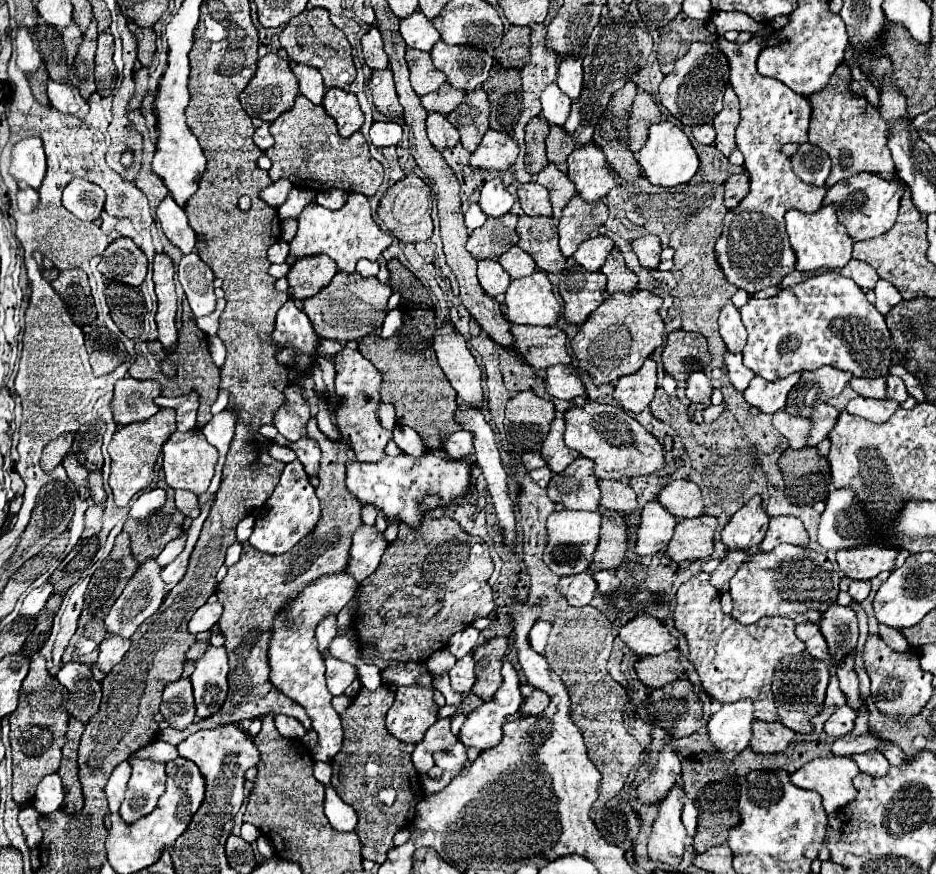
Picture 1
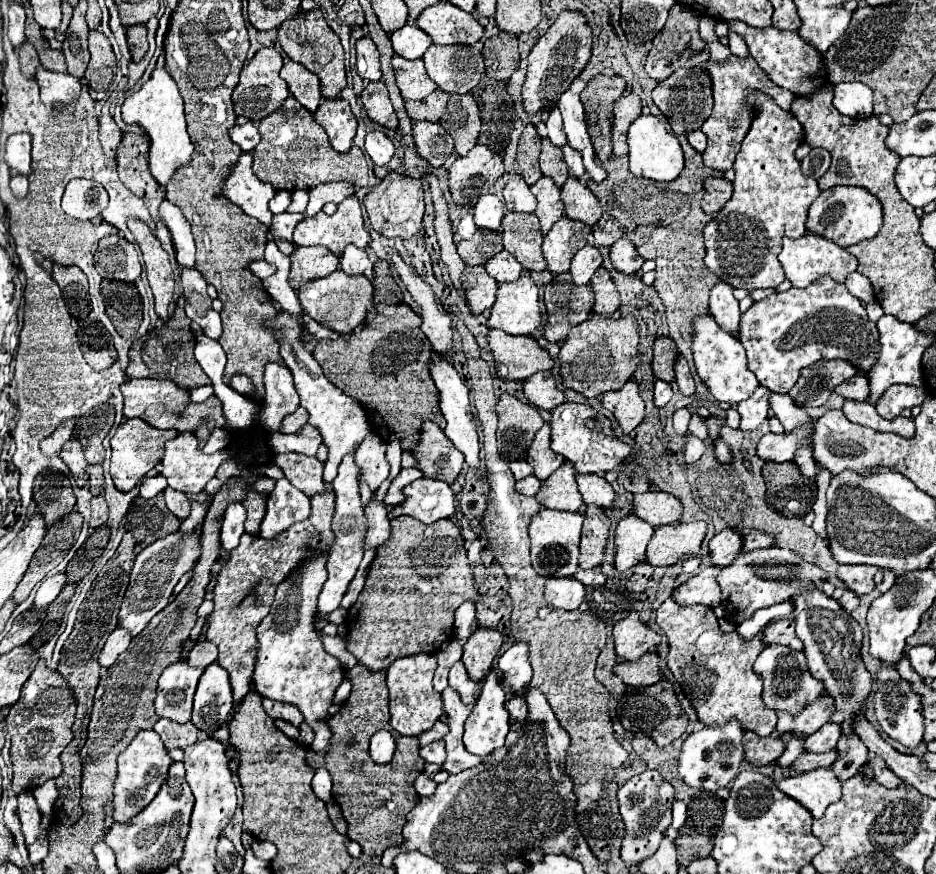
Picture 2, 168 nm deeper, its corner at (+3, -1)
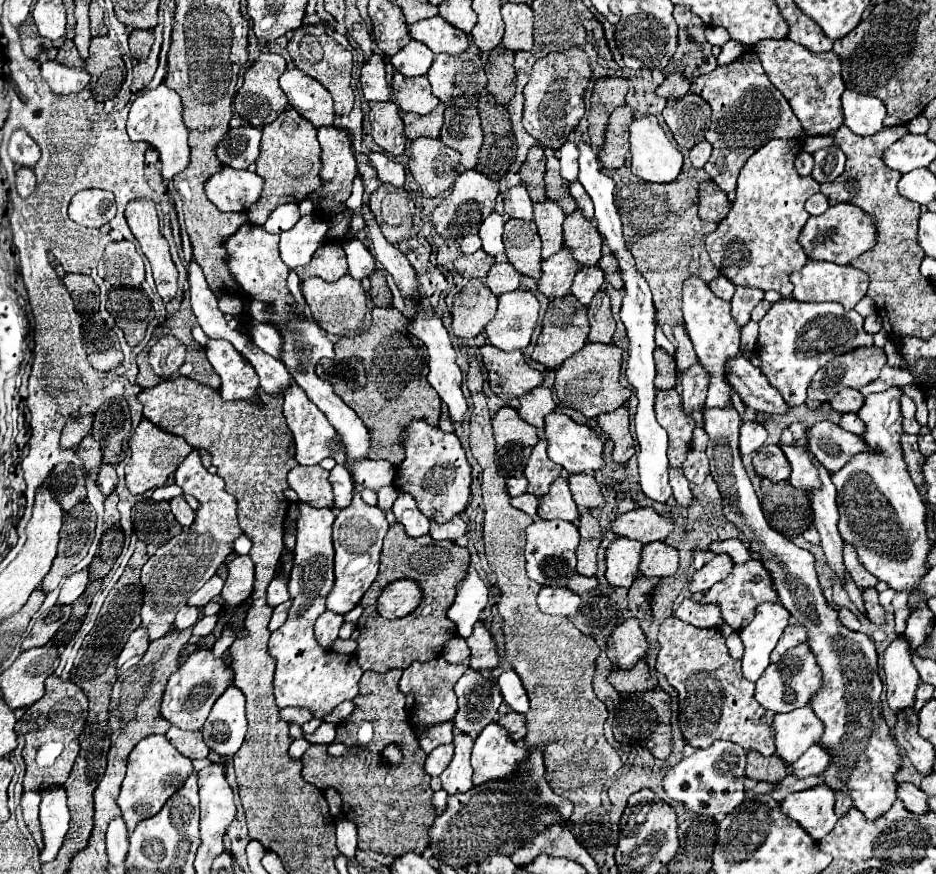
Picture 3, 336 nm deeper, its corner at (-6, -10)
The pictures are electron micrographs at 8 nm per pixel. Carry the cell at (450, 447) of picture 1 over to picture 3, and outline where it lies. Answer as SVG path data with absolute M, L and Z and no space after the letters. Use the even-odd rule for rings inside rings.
M411 421L401 433L405 459L395 471L395 489L413 495L417 509L431 521L443 525L463 513L471 497L471 465L455 433L443 433L425 421Z

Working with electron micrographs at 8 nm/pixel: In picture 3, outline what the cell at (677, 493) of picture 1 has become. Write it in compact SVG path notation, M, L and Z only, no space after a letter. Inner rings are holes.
M637 507L623 515L617 515L615 521L609 525L617 537L633 539L639 543L653 543L663 541L673 531L673 519L655 513L649 507Z

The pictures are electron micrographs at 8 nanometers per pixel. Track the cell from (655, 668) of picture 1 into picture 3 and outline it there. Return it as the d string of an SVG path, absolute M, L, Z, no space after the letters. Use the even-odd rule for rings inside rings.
M645 661L635 663L631 669L621 671L613 669L607 677L607 681L619 691L619 693L631 693L631 691L649 691L657 687L657 679L649 673L649 667Z

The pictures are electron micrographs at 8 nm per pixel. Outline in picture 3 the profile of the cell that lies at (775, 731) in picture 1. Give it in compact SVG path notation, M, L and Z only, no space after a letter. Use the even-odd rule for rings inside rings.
M747 753L747 767L745 767L745 777L753 781L767 781L767 783L777 783L781 777L787 775L787 767L783 761L779 761L777 755L771 757L761 757L759 753Z

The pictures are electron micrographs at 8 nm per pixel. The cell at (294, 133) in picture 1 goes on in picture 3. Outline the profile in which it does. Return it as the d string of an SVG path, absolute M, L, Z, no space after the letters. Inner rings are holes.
M289 107L273 123L265 125L261 133L261 153L255 161L255 173L263 177L265 187L261 199L251 205L251 209L247 209L247 217L255 225L263 225L275 207L283 203L301 203L311 193L311 189L317 189L321 185L321 147L317 141L317 131L313 129L313 125L309 125L309 121L305 121L295 109Z

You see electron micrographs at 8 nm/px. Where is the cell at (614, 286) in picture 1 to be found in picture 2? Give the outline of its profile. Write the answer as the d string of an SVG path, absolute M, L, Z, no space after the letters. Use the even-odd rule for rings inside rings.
M600 266L598 272L592 276L590 286L594 288L594 294L596 294L596 302L594 302L592 312L604 314L604 316L614 314L620 306L620 294L616 290L616 284L614 284L610 272L604 266Z

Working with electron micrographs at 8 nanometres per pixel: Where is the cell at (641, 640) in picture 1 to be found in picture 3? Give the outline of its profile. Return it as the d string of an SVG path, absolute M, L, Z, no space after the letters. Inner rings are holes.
M627 619L611 631L607 641L607 657L617 669L629 669L637 661L645 659L649 643L639 627L637 619Z

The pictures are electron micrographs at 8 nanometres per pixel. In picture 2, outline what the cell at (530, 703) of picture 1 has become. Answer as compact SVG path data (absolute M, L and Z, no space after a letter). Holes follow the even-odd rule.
M516 696L516 698L508 700L506 708L508 708L508 712L510 712L510 720L512 720L512 722L522 722L522 720L526 720L526 716L528 716L528 704L526 704L524 696Z

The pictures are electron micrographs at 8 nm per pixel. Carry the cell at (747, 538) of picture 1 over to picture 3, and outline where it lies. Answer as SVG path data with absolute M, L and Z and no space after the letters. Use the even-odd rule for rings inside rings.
M715 555L709 563L705 563L699 571L695 571L695 575L689 581L689 591L691 593L705 593L711 585L715 585L717 581L725 579L729 569L733 567L733 563L729 561L729 557L725 555Z

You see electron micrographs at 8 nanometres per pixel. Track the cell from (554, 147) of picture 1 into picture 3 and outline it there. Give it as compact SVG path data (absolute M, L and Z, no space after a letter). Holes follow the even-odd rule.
M555 155L547 157L545 195L547 195L547 199L557 201L557 205L561 205L565 215L571 215L575 211L573 199L569 197L569 183L565 183L565 179L559 175L559 159Z

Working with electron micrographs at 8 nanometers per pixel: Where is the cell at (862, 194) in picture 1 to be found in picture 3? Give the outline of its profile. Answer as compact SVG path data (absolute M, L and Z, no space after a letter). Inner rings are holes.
M845 203L829 207L819 217L809 217L799 235L799 245L803 247L809 259L831 261L837 265L849 265L855 257L869 251L875 245L875 241L877 241L875 229L869 217L865 217L865 213L861 213L855 205L845 205Z

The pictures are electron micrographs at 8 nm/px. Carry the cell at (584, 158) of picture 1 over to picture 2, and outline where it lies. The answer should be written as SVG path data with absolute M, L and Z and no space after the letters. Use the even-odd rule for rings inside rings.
M568 176L566 184L562 186L562 202L566 206L566 216L574 220L582 220L594 226L602 216L602 206L598 196L576 176Z

